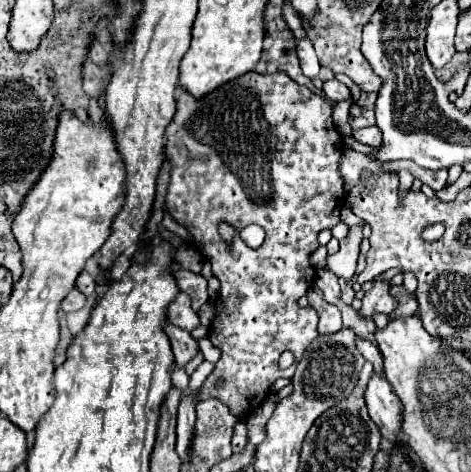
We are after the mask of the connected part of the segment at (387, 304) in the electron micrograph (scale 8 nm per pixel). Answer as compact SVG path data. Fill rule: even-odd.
M375 277L371 283L373 283L373 287L371 287L371 291L365 291L363 309L359 313L365 317L373 317L373 313L391 315L395 311L395 307L399 305L399 299L389 293L389 289L391 289L389 279Z

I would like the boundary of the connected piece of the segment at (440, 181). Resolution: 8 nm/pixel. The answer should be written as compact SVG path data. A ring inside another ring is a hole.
M405 163L405 165L415 177L419 177L423 183L427 183L435 191L443 189L447 185L447 169L445 167L437 169L437 171L429 171L429 169L423 169L423 167L415 165L415 163Z

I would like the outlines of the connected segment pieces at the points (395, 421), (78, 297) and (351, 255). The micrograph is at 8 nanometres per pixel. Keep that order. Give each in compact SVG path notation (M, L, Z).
M379 373L371 375L365 389L365 405L369 409L369 417L375 421L381 435L387 441L397 443L397 439L401 437L399 425L403 419L401 405L385 375L379 375Z
M71 289L71 291L67 293L67 297L61 301L61 309L63 309L65 313L77 311L77 309L81 309L83 305L85 305L85 295L79 293L77 289Z
M353 225L349 227L349 235L341 239L341 249L335 255L327 257L327 267L333 271L337 277L351 279L357 269L357 259L359 259L359 245L363 239L363 225Z

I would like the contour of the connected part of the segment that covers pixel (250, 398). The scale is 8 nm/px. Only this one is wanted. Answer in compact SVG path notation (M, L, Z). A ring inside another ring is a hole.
M247 73L233 81L233 95L229 85L203 97L203 101L195 101L195 97L187 97L181 91L177 113L165 131L165 155L171 161L167 211L191 233L193 247L211 263L211 271L221 283L215 319L209 327L209 339L221 349L221 359L201 387L201 401L215 397L237 417L259 409L279 377L291 379L303 351L319 335L317 311L313 307L301 307L297 301L315 281L315 269L309 257L319 247L317 235L339 223L339 211L345 201L343 179L339 177L343 139L333 125L331 111L333 107L327 99L291 81L285 73ZM221 221L237 231L251 223L261 225L267 233L265 243L259 249L249 249L237 235L233 245L227 247L217 231ZM283 351L295 355L295 363L289 369L279 369L279 355Z

